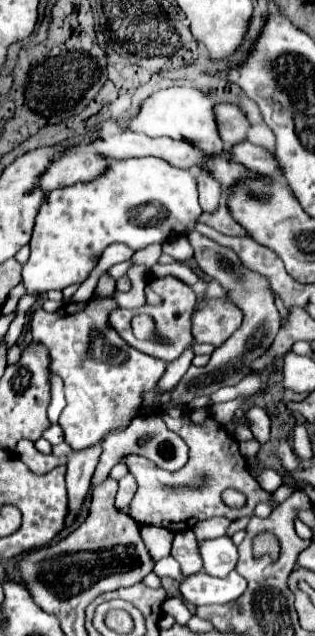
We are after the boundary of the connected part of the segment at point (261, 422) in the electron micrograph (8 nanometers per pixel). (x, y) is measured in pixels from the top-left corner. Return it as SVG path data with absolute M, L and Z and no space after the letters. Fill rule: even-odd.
M247 410L247 420L249 420L249 428L255 436L255 440L263 446L265 442L269 442L269 426L271 426L271 418L265 410Z

